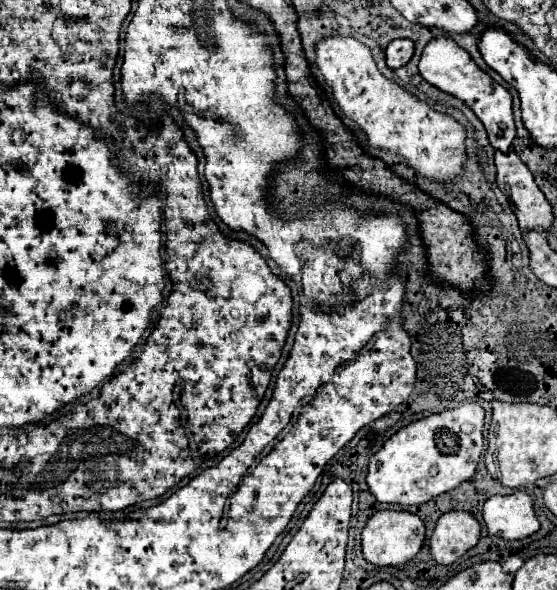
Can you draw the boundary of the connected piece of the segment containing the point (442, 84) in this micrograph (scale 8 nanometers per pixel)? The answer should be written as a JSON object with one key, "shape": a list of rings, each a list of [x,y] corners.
{"shape":[[[438,36],[426,44],[422,58],[420,58],[420,64],[418,64],[418,70],[420,70],[420,76],[428,84],[432,84],[438,90],[462,100],[478,116],[478,120],[484,124],[490,144],[500,152],[508,152],[508,148],[516,136],[510,92],[504,86],[494,84],[494,80],[476,66],[476,62],[470,58],[470,54],[466,50],[462,50],[448,36]]]}

